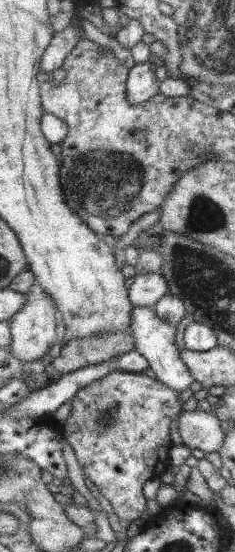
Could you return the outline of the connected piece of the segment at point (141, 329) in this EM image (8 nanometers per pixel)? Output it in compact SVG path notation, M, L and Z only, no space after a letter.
M134 307L131 315L130 334L135 339L135 350L140 352L148 361L149 373L158 380L164 382L170 389L182 393L186 391L194 378L190 375L187 365L180 359L180 351L174 345L176 325L160 319L155 314L153 307Z

